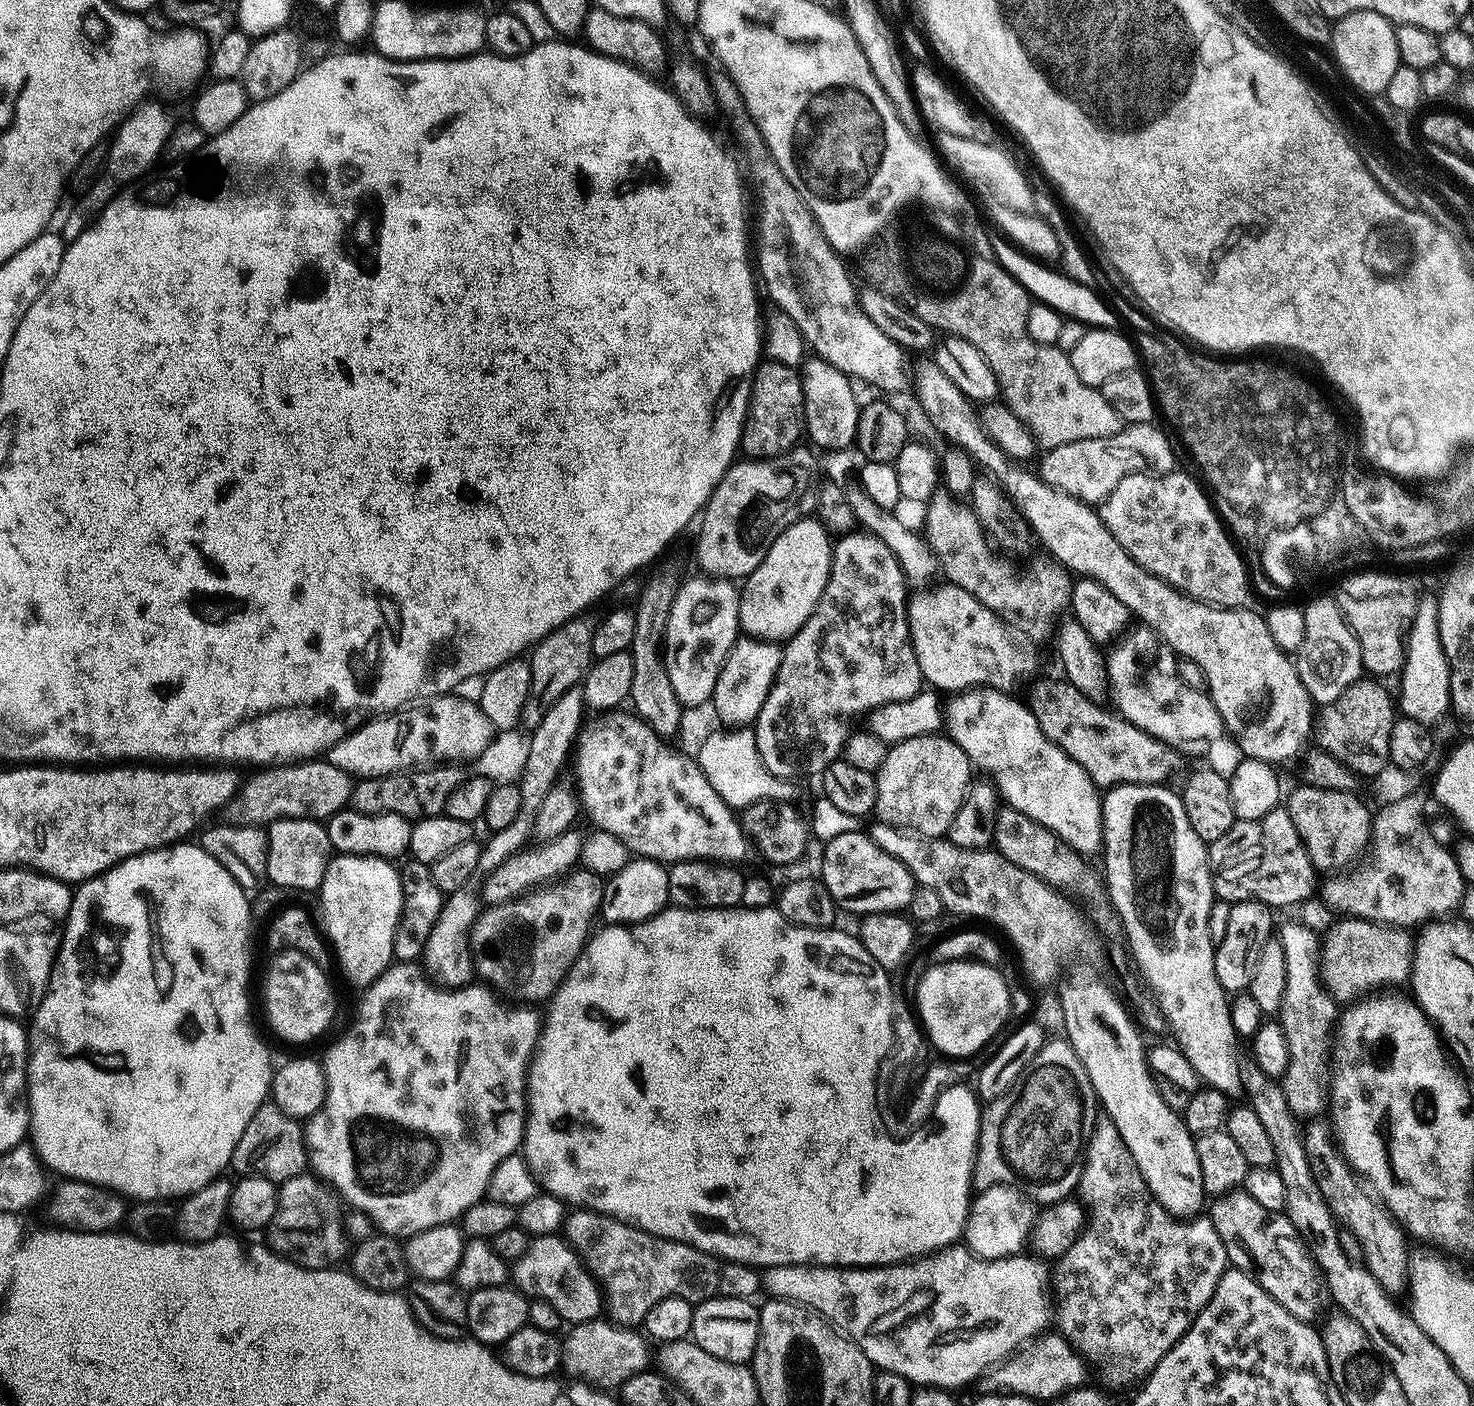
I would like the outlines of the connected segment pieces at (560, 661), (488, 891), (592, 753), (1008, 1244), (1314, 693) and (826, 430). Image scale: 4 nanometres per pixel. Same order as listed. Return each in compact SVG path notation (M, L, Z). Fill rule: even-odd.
M584 618L567 620L561 628L555 628L549 636L545 636L539 644L531 649L530 694L520 719L528 726L534 726L543 718L545 710L557 700L563 692L577 687L584 679L594 657L592 655L593 625L587 624Z
M569 830L558 834L553 840L546 840L529 846L523 852L514 854L494 870L484 883L483 903L491 906L494 904L508 904L512 900L519 900L529 895L541 886L551 885L561 878L567 877L580 864L580 853L583 852L586 840L579 836L576 830Z
M629 714L620 720L620 724L600 724L597 728L585 727L578 737L578 743L574 748L574 764L576 760L576 776L580 780L578 783L578 795L583 811L588 812L590 819L596 823L595 827L601 832L609 832L618 838L622 838L628 843L629 853L635 854L637 857L648 857L651 860L661 862L675 862L677 860L707 860L709 862L719 862L729 866L739 865L739 860L744 860L748 856L748 848L750 850L750 841L744 835L741 821L738 819L737 813L729 808L728 804L721 799L718 790L714 790L714 786L710 786L710 782L706 782L706 774L702 774L700 765L696 763L691 755L682 756L674 754L668 750L660 737L645 720L637 718L635 715Z
M999 1182L979 1191L969 1205L963 1241L969 1251L984 1260L1001 1260L1025 1251L1038 1219L1037 1201L1012 1184Z
M1331 595L1320 596L1303 605L1306 618L1306 638L1302 638L1300 651L1295 653L1294 663L1302 686L1308 691L1313 705L1323 706L1334 702L1338 694L1361 679L1364 672L1362 650L1352 627L1344 620L1344 615Z
M819 358L805 359L802 364L804 381L804 426L807 439L812 439L825 453L841 452L856 443L861 401L856 401L853 381L842 370Z

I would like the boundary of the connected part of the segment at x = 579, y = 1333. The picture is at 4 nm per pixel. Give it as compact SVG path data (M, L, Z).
M597 1318L594 1320L587 1320L581 1324L571 1325L567 1329L568 1337L563 1337L562 1351L560 1354L560 1362L563 1371L568 1371L569 1377L575 1378L577 1381L592 1385L593 1388L601 1390L616 1390L621 1384L625 1384L630 1378L634 1378L634 1374L639 1372L649 1371L651 1362L654 1360L654 1352L650 1347L649 1341L646 1339L643 1331L637 1330L632 1326L625 1326L617 1324L608 1318Z

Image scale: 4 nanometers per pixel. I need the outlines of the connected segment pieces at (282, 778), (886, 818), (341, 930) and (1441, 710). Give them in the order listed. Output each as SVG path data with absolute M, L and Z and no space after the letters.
M313 758L294 764L268 766L257 776L248 779L241 785L232 803L226 809L227 819L234 824L255 824L267 826L276 820L318 820L326 822L334 814L345 811L352 803L353 777L346 770L338 770L338 766L331 764L327 758Z
M947 735L906 738L906 742L898 742L889 747L886 762L882 762L882 766L874 774L878 786L875 815L883 823L905 830L915 830L924 838L943 837L950 822L954 822L954 814L958 814L958 806L962 806L966 798L969 784L973 783L972 772L974 773L974 765L968 755L949 740Z
M336 854L329 859L328 869L318 889L320 908L324 911L322 928L326 933L327 943L334 953L334 960L340 963L344 976L357 990L363 990L380 977L389 964L393 963L396 931L400 925L400 915L404 899L402 882L397 865L381 856L346 856Z
M1435 597L1419 599L1414 622L1406 637L1404 665L1398 678L1398 681L1400 680L1399 711L1412 720L1429 726L1434 726L1438 720L1443 721L1451 707L1449 674L1445 652L1442 650L1440 623L1437 620L1439 608L1439 601Z

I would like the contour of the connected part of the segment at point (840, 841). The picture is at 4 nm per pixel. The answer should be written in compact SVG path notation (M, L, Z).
M857 830L838 834L833 840L823 845L824 857L820 860L819 879L822 881L832 899L841 909L848 912L899 912L907 909L914 890L918 887L916 880L886 850L882 850L872 840L867 831Z

